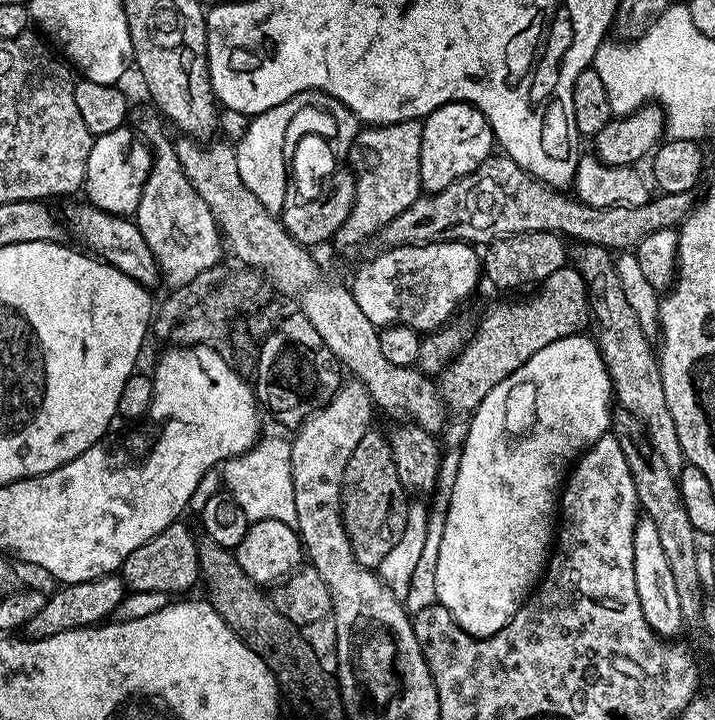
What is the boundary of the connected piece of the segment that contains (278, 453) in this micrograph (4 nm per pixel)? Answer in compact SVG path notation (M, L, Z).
M261 435L251 448L240 456L233 456L222 465L222 484L232 495L234 502L246 510L250 522L274 518L295 527L298 509L294 506L294 478L290 470L292 446L280 436Z

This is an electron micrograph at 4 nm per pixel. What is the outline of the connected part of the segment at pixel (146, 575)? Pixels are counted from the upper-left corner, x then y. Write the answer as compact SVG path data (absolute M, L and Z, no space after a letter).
M177 522L166 526L150 542L142 542L134 554L124 559L122 579L133 592L142 590L164 591L169 594L184 592L192 588L200 580L200 567L198 566L198 550L196 549L197 537L192 536L190 529L184 522Z

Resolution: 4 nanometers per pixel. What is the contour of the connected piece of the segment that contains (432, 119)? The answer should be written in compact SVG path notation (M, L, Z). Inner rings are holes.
M453 102L435 108L422 120L422 154L420 155L420 186L431 194L446 190L458 178L470 174L494 152L492 127L472 104Z

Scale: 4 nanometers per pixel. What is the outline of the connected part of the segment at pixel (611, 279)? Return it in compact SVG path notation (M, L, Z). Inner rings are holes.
M580 244L577 252L571 253L571 263L588 283L588 307L590 320L600 333L594 339L604 359L604 368L612 379L612 391L617 405L625 412L632 412L644 425L648 440L662 454L662 462L670 471L679 473L684 467L684 451L678 442L678 430L674 418L670 418L670 406L666 406L666 390L662 390L662 374L657 349L653 341L638 326L634 310L626 303L626 294L618 282L613 255L609 249L597 244Z

